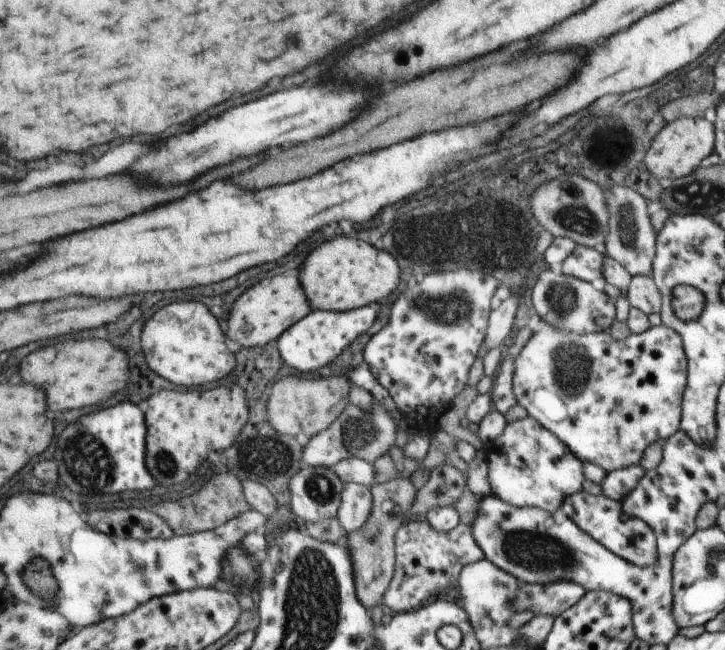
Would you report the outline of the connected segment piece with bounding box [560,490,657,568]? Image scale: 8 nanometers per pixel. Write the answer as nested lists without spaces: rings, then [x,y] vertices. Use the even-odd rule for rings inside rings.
[[[579,491],[564,500],[560,509],[570,517],[577,528],[588,533],[594,541],[603,545],[609,552],[631,564],[645,568],[657,564],[656,535],[645,521],[627,516],[621,509],[621,502],[615,502],[603,495],[591,495]]]

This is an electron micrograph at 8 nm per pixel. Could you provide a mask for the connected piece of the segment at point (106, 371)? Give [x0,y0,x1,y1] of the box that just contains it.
[21,340,131,412]

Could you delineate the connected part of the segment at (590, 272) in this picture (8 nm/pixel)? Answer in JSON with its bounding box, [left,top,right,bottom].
[560,245,603,283]

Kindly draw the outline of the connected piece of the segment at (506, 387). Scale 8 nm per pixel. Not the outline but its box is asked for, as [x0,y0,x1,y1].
[489,357,515,415]

